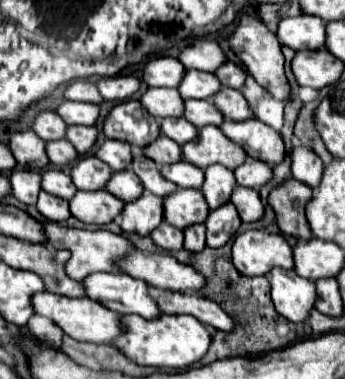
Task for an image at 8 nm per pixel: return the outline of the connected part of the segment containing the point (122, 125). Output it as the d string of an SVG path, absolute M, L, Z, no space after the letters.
M130 99L118 103L104 121L104 133L108 139L126 141L134 147L148 147L160 135L160 125L154 115L150 115L140 101Z

